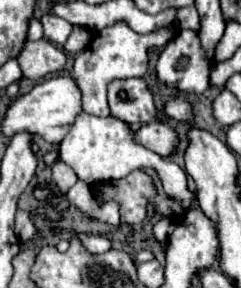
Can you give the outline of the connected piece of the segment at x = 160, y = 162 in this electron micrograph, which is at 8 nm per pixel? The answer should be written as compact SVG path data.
M80 112L74 126L70 128L66 138L59 144L59 155L60 160L64 164L68 164L76 172L76 176L90 186L98 184L98 182L108 182L108 180L120 180L134 170L152 168L160 176L168 196L172 200L176 200L184 210L188 210L192 206L192 202L196 200L194 192L188 188L186 172L178 164L174 164L172 160L166 160L166 158L158 156L156 152L144 150L140 144L136 144L132 140L130 126L120 122L118 118L112 118L112 116L96 118L86 112Z

